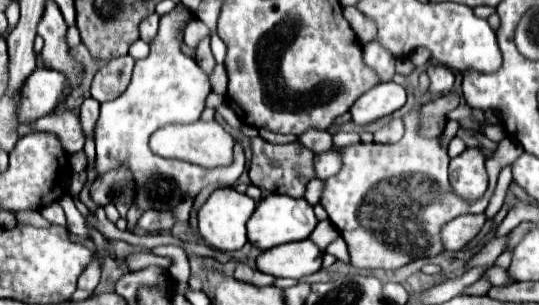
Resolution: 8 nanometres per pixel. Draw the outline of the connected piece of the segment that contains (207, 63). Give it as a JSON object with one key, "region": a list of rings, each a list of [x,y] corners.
{"region":[[[206,37],[206,39],[198,45],[198,49],[196,49],[196,61],[198,61],[198,65],[200,65],[206,73],[210,73],[210,71],[214,69],[216,61],[214,61],[214,57],[212,57],[212,53],[210,53],[210,37]]]}

